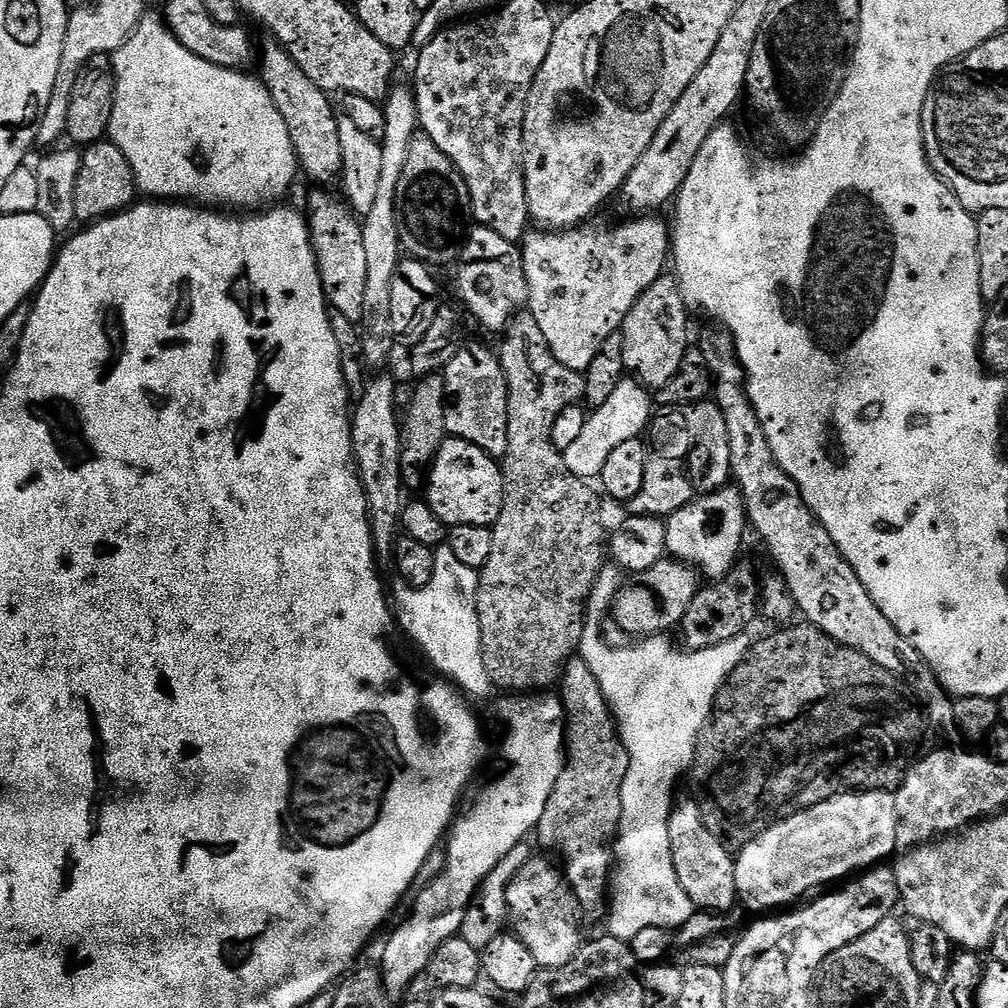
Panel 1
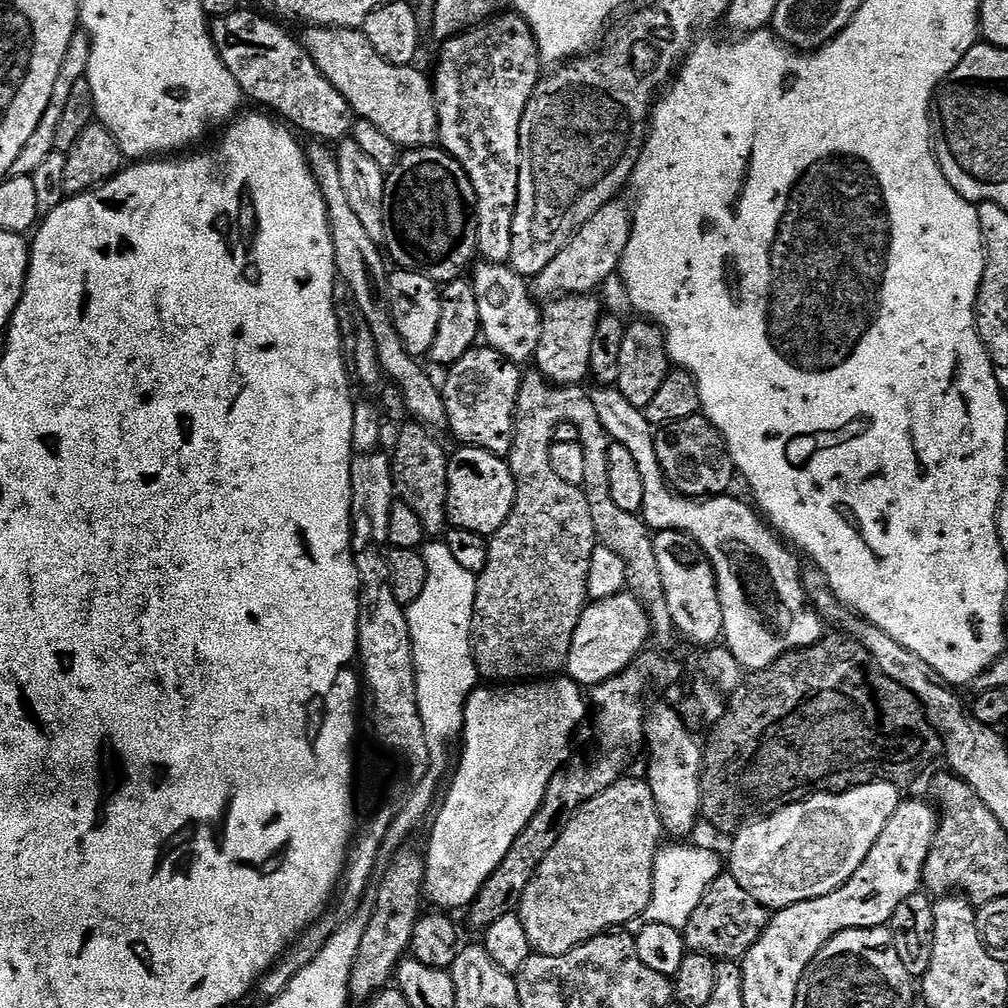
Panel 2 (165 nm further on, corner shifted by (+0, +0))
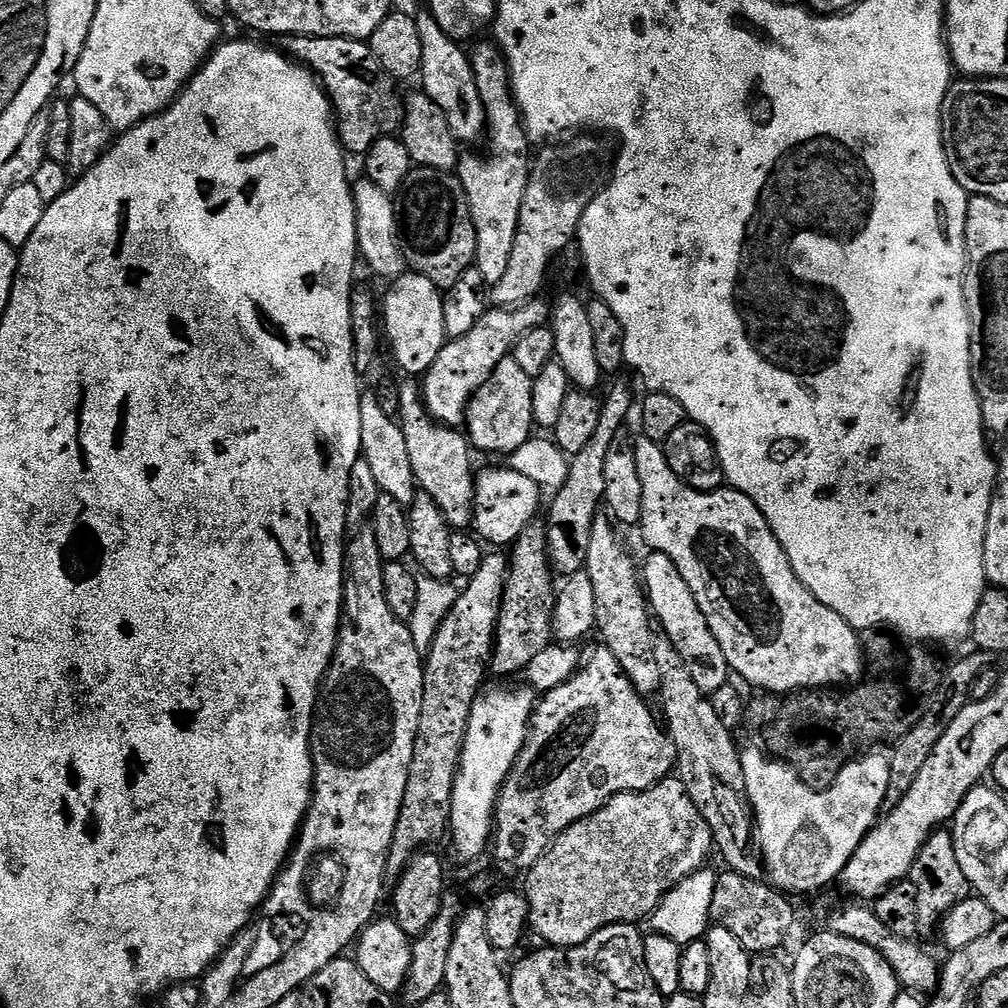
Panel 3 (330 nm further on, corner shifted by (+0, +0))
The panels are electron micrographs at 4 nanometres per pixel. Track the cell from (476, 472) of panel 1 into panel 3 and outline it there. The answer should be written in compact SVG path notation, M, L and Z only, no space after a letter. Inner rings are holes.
M510 466L488 468L476 476L476 493L472 498L472 523L475 535L485 545L515 544L527 528L533 527L536 511L540 508L542 489L526 474L518 474Z

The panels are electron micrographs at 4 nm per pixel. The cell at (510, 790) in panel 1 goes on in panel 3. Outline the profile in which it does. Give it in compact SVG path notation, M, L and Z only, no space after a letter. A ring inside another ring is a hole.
M527 686L521 688L488 688L485 687L476 697L470 722L464 739L464 749L460 755L460 768L456 772L456 781L452 787L452 818L450 821L450 841L452 848L464 860L476 860L490 844L494 831L496 799L500 797L500 788L510 774L518 754L528 737L528 724L532 720L532 711L538 703L537 693Z

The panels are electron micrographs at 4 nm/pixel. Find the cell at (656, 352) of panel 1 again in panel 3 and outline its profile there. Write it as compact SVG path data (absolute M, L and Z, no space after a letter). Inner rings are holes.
M620 384L617 386L616 389L613 390L612 393L609 394L607 397L606 395L603 397L601 406L600 406L600 417L598 418L598 430L594 430L594 434L590 438L589 444L587 444L586 447L584 447L583 450L578 450L578 454L574 454L568 462L568 477L566 478L566 482L562 482L562 486L558 489L555 489L554 495L556 496L552 500L552 505L548 508L548 524L546 523L546 527L544 528L544 536L548 540L548 558L549 561L555 569L557 573L561 572L561 577L567 578L569 576L573 576L575 572L582 572L585 571L585 560L587 558L587 546L590 544L590 534L591 534L591 527L593 526L593 523L596 520L596 517L598 513L601 511L602 505L604 503L604 490L606 488L606 453L610 450L610 442L614 442L614 438L618 435L621 435L622 429L620 428L624 424L624 419L627 418L628 415L630 415L632 412L634 412L634 404L632 408L632 392L630 389L627 388L626 385Z

